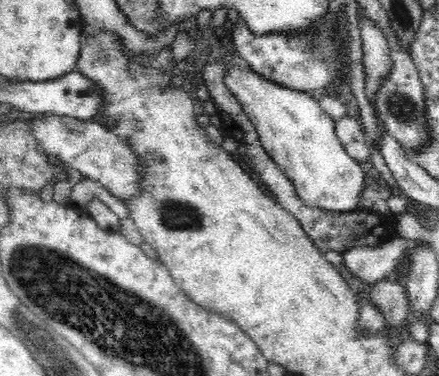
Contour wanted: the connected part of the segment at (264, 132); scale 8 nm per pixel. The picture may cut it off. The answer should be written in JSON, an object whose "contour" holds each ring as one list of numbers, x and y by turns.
{"contour":[[228,64,225,87,236,97,257,130,270,158,290,178,298,198,310,207,340,213,359,210,365,167,345,150,335,133,335,120,306,91,289,89,262,77,248,64]]}

